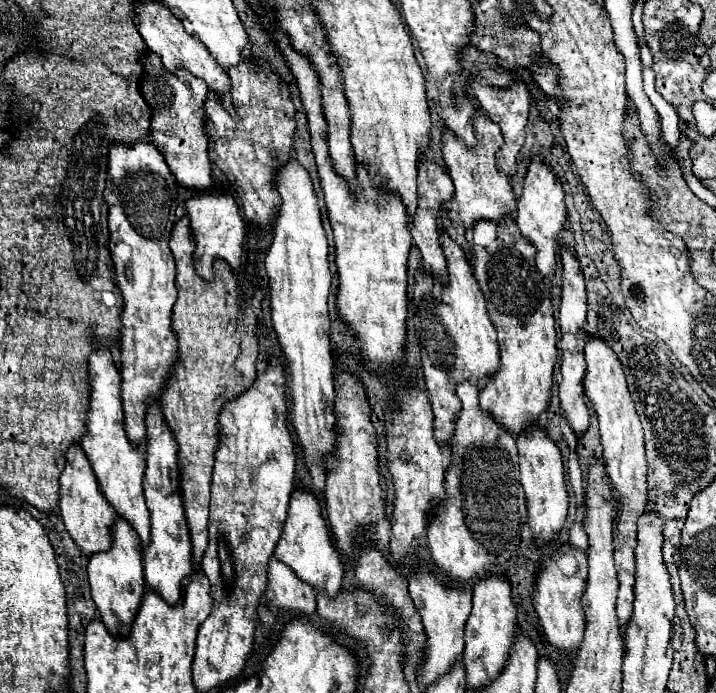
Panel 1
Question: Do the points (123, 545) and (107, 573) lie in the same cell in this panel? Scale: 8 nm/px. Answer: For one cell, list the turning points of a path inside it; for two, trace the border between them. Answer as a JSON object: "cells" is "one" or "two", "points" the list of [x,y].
{"cells":"one","points":[[128,549],[130,558]]}

